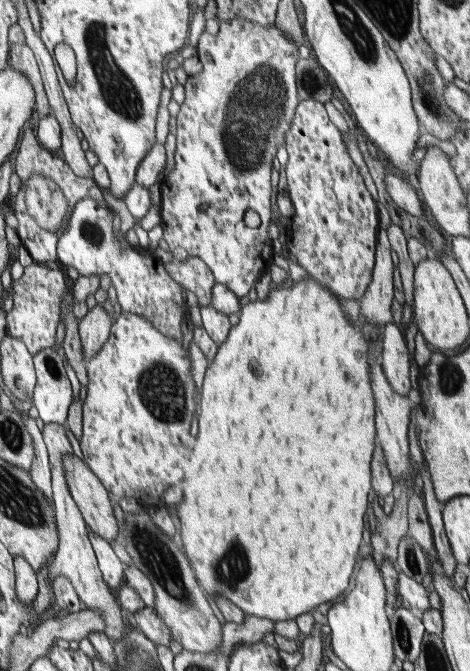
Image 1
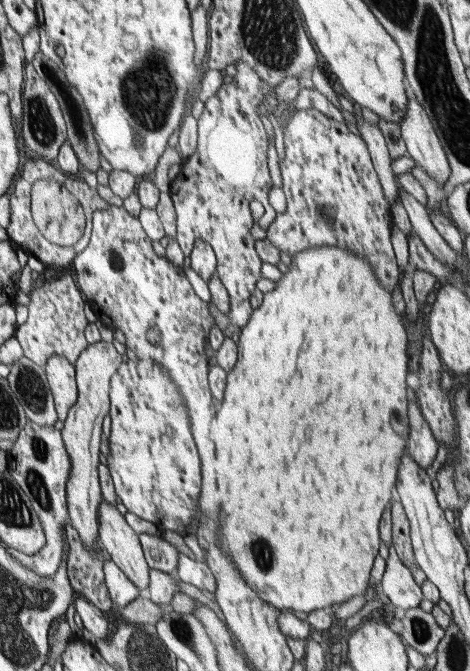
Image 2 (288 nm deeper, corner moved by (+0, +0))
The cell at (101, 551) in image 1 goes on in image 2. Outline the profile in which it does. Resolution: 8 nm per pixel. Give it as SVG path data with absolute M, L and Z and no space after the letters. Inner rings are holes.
M105 556L105 562L103 562L103 576L105 576L105 586L107 586L107 592L109 592L109 598L115 604L127 606L131 600L137 598L137 586L107 556Z

